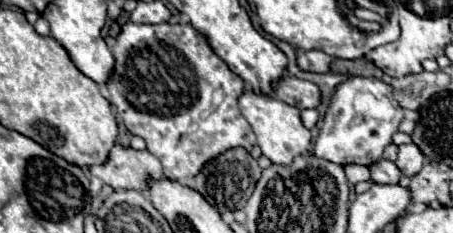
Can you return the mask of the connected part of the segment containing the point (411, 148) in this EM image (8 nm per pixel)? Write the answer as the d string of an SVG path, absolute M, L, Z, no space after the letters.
M405 144L399 146L399 158L397 158L397 168L405 174L405 176L415 176L421 166L423 166L425 156L421 154L421 150L415 144Z

